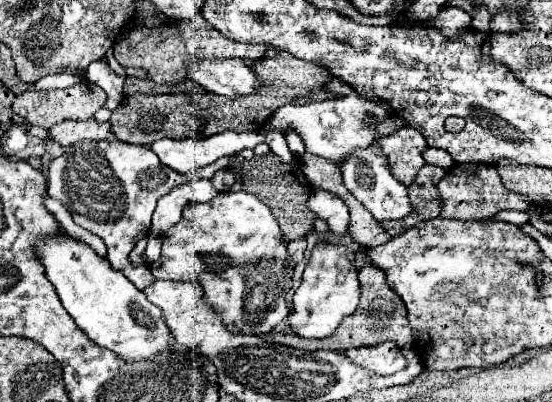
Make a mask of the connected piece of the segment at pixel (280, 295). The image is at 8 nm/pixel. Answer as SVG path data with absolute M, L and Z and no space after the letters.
M223 192L209 202L191 202L185 206L181 222L169 228L161 240L161 258L149 266L153 276L163 280L199 280L205 288L205 300L215 312L219 312L229 330L261 336L287 318L287 292L293 284L295 264L287 254L287 244L269 206L265 206L255 194Z

